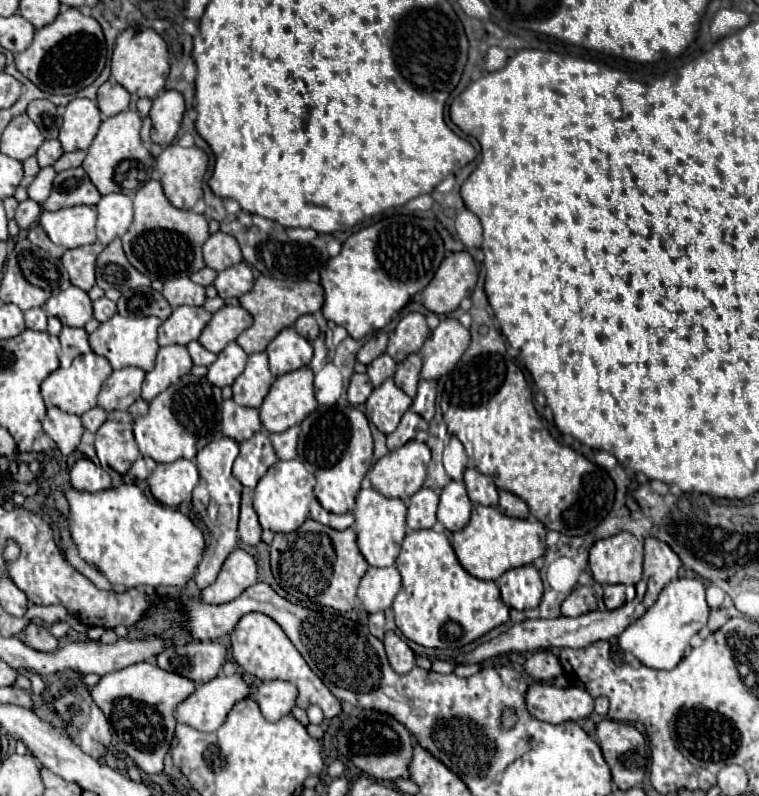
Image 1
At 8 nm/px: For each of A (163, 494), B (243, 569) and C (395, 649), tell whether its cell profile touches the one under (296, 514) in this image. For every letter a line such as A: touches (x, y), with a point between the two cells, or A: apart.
A: apart
B: apart
C: apart

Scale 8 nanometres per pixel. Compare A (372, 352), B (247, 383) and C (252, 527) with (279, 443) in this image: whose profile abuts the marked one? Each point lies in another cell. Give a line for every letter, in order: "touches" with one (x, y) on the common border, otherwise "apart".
A: apart
B: apart
C: apart

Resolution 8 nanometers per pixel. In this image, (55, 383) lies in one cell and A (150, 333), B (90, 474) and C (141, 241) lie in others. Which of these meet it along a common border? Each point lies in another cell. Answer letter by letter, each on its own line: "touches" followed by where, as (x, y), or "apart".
A: touches (105, 357)
B: apart
C: apart

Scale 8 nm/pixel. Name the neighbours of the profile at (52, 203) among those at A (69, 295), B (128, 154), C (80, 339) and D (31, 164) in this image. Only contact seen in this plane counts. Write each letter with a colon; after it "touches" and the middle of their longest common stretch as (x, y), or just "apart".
A: apart
B: touches (91, 180)
C: apart
D: apart

